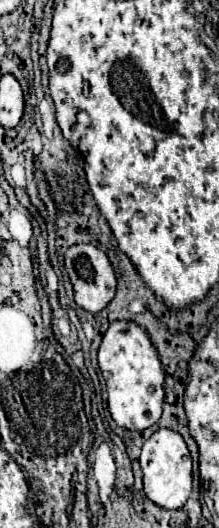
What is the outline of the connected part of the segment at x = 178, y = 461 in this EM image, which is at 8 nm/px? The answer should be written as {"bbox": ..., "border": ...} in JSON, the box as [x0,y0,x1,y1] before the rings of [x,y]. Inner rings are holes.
{"bbox":[140,428,192,510],"border":[[[170,428],[156,430],[142,446],[140,466],[144,472],[144,492],[154,504],[168,510],[176,510],[184,506],[184,502],[192,492],[192,458],[188,444],[178,432]]]}

